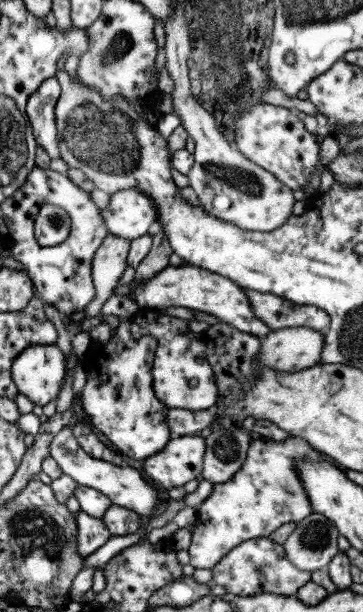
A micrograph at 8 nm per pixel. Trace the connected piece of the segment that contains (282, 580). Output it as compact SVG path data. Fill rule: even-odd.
M258 537L239 543L223 559L211 568L210 582L224 587L225 593L240 596L252 596L260 593L294 596L302 583L308 582L311 572L301 572L284 558L284 547L267 537Z

